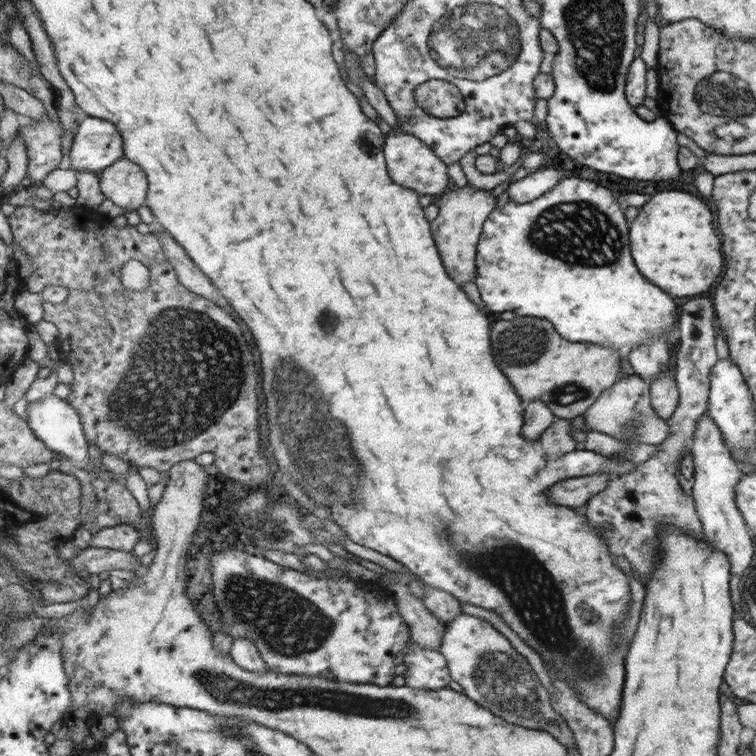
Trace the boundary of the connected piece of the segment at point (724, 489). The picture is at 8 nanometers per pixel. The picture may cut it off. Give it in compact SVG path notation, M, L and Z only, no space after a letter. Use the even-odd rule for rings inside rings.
M707 408L695 419L694 431L687 449L692 456L693 485L691 494L694 496L696 508L698 509L699 520L702 520L703 523L702 538L731 559L731 600L734 600L735 612L741 612L743 604L739 596L740 576L743 576L743 570L749 566L751 556L753 556L751 536L747 534L748 526L739 514L734 499L734 486L736 486L743 473L737 466L737 462L729 456L729 450L723 444L722 434L708 415Z

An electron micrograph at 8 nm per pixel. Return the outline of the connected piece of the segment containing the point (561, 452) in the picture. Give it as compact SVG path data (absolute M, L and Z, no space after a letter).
M555 418L552 423L538 436L538 442L547 459L557 459L575 450L572 426L568 419Z

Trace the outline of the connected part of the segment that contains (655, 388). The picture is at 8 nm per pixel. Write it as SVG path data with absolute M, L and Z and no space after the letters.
M661 373L650 382L648 395L655 414L664 421L669 419L678 404L678 387L669 373Z

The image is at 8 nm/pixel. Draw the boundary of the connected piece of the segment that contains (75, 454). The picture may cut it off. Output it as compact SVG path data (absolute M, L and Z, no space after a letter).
M50 394L38 401L28 403L26 407L30 427L45 444L56 453L65 455L67 459L78 466L86 464L89 460L89 438L82 419L74 406L60 396Z

